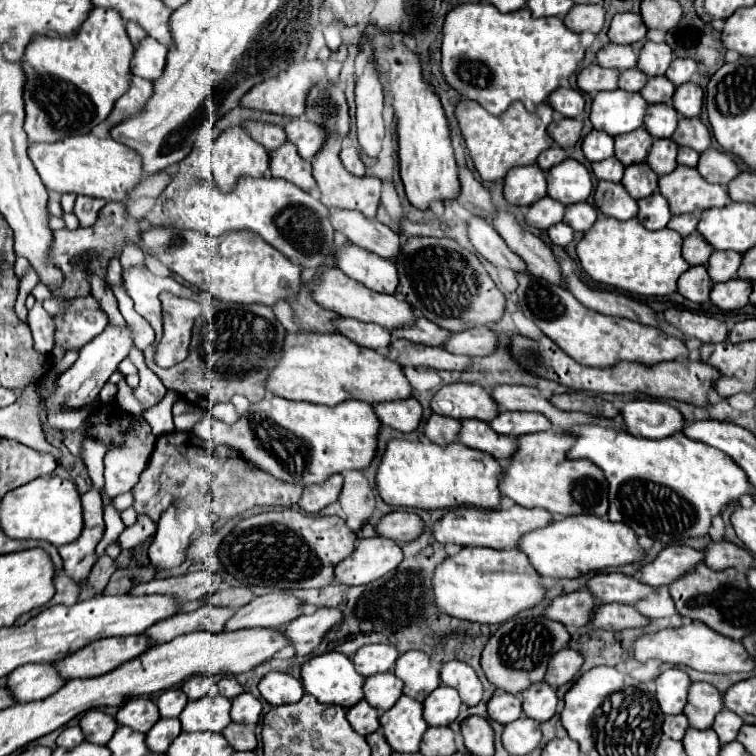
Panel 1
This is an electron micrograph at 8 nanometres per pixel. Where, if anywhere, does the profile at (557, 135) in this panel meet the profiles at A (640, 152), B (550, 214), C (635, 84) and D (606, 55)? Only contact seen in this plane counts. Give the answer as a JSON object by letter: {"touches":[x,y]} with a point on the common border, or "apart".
{"A":"apart","B":"apart","C":"apart","D":"apart"}

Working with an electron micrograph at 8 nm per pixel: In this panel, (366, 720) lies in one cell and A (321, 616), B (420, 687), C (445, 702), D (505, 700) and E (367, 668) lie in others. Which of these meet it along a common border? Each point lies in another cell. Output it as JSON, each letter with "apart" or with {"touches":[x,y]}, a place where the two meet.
{"A":"apart","B":"apart","C":"apart","D":"apart","E":"apart"}

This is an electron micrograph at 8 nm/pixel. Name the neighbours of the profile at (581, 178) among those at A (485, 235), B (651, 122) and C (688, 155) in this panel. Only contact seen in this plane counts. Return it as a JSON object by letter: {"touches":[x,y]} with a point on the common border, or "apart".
{"A":"apart","B":"apart","C":"apart"}

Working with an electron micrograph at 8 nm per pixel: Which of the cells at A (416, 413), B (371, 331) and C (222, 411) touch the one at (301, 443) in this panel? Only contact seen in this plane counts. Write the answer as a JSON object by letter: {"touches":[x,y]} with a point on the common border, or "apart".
{"A":{"touches":[376,415]},"B":"apart","C":{"touches":[230,423]}}

